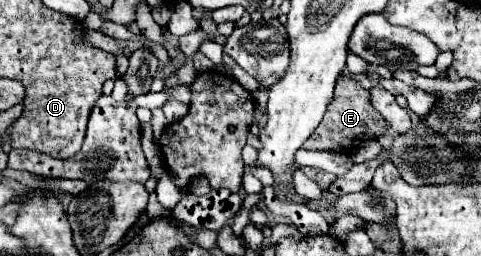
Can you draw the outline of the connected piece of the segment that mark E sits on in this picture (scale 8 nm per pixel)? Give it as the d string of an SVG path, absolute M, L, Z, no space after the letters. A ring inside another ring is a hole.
M337 79L335 85L335 95L333 101L319 123L319 127L313 131L313 135L303 143L305 149L313 151L337 151L337 153L347 153L351 155L357 149L357 143L367 141L367 139L377 139L387 133L387 121L381 117L379 111L371 107L369 93L359 87L359 83L351 83L351 79Z

